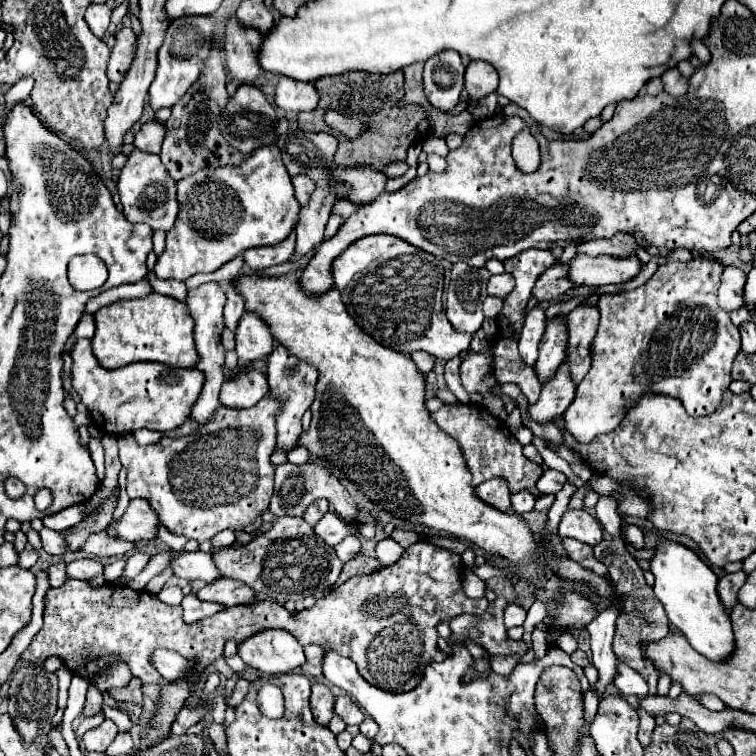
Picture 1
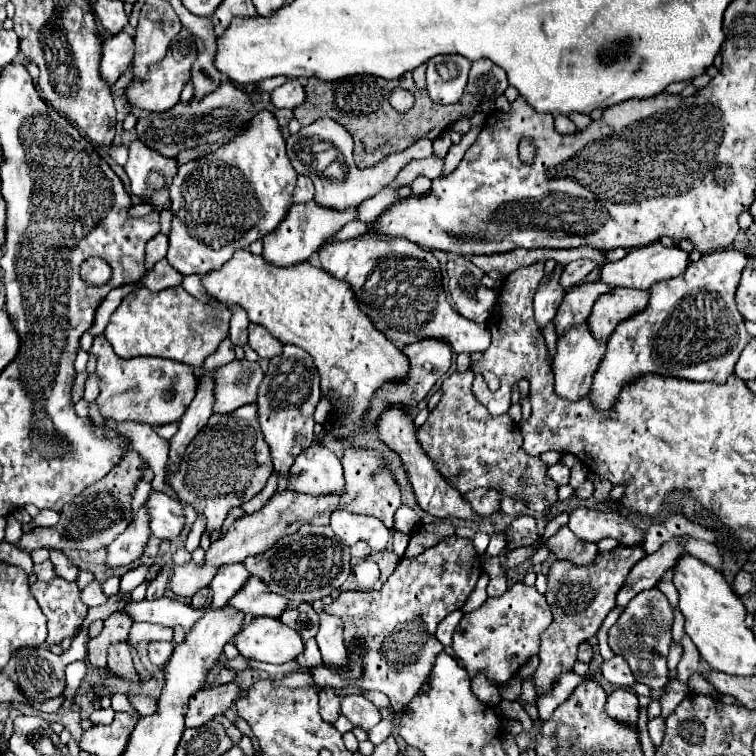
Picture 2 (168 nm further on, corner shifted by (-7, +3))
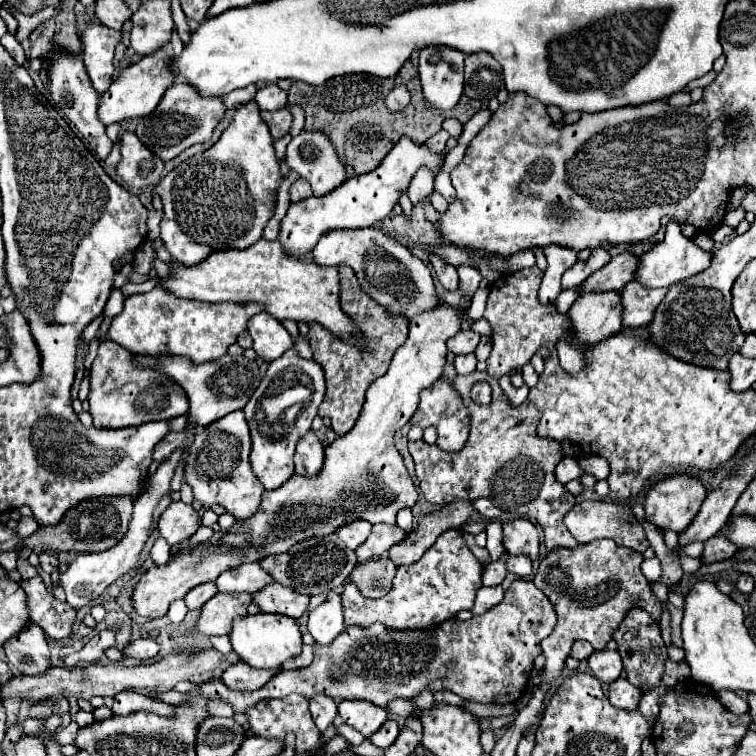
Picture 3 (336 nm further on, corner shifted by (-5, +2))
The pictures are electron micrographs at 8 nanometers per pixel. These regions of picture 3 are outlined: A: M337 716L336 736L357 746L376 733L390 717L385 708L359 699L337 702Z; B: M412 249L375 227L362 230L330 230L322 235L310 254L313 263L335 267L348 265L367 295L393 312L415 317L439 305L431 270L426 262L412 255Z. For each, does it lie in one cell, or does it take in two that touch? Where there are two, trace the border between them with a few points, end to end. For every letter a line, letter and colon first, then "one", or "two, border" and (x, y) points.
A: two, border (338, 721), (340, 720), (350, 725), (364, 738)
B: one

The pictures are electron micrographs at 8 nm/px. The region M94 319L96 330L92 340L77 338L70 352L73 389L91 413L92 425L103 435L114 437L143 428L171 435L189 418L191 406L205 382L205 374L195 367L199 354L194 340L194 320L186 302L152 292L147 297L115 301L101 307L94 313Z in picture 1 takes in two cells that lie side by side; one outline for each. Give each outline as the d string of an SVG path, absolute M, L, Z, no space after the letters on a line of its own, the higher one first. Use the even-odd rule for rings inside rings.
M149 293L147 297L115 301L94 313L94 357L105 369L119 369L140 361L158 362L169 367L195 367L199 354L194 340L194 320L186 302Z
M77 338L70 355L73 360L73 389L91 413L92 425L96 426L103 435L118 437L132 434L132 432L143 428L171 435L174 429L180 427L189 418L191 406L197 401L205 382L205 374L196 367L169 367L169 365L152 361L130 363L130 365L124 365L119 369L105 369L99 364L99 360L94 357L91 340L85 338Z

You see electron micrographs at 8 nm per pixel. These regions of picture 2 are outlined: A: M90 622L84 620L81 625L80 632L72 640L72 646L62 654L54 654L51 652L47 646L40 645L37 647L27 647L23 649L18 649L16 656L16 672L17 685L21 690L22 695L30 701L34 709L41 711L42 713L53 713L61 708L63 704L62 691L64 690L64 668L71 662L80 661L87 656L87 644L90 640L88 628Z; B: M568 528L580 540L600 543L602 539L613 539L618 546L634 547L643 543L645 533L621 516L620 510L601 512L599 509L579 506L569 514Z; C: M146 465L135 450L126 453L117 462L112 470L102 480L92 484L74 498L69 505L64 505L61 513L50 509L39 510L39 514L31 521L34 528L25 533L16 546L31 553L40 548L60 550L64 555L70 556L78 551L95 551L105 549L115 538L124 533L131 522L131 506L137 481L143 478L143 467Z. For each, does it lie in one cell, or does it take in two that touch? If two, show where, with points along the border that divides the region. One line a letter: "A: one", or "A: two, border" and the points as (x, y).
A: two, border (60, 697), (53, 697), (32, 704)
B: one
C: two, border (61, 513), (54, 525), (36, 527)

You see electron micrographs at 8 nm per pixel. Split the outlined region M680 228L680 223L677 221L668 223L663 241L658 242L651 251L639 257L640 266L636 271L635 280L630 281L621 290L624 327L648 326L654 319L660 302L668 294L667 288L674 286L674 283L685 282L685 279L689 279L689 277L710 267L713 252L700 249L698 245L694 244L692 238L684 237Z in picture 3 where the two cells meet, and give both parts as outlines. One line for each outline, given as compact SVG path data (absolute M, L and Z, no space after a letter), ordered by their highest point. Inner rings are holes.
M670 222L666 225L666 234L663 241L658 242L651 251L639 257L640 266L636 271L635 280L641 281L645 287L669 288L674 283L685 282L685 279L697 275L710 267L713 252L704 251L694 244L692 238L684 237L681 233L680 223Z
M630 281L621 290L623 326L631 328L648 326L667 294L667 288L645 287L641 281Z

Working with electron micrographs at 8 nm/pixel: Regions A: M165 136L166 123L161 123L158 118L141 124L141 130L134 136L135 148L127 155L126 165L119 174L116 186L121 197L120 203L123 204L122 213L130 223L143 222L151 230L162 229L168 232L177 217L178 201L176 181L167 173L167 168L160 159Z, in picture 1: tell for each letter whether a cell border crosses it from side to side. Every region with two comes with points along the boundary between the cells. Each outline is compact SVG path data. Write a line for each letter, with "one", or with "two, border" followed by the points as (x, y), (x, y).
A: two, border (135, 148), (144, 152), (159, 154)

